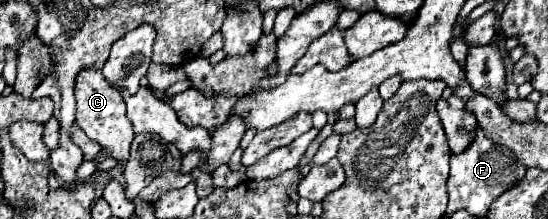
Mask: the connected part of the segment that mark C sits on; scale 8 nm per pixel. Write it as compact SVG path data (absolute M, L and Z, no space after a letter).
M83 70L77 74L75 80L75 100L77 100L77 124L81 130L95 142L99 142L103 148L111 152L113 158L117 158L121 164L127 162L129 146L133 140L133 128L131 122L125 116L125 104L119 92L105 80L101 70Z

